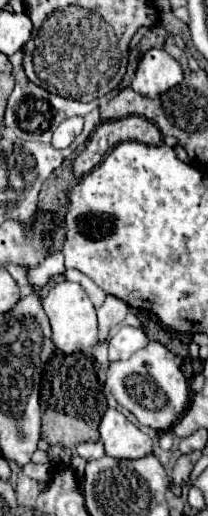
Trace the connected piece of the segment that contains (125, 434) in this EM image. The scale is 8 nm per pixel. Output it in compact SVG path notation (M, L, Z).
M107 408L99 422L101 442L105 444L105 452L115 458L143 458L151 454L153 442L141 432L135 424L131 424L119 410Z

